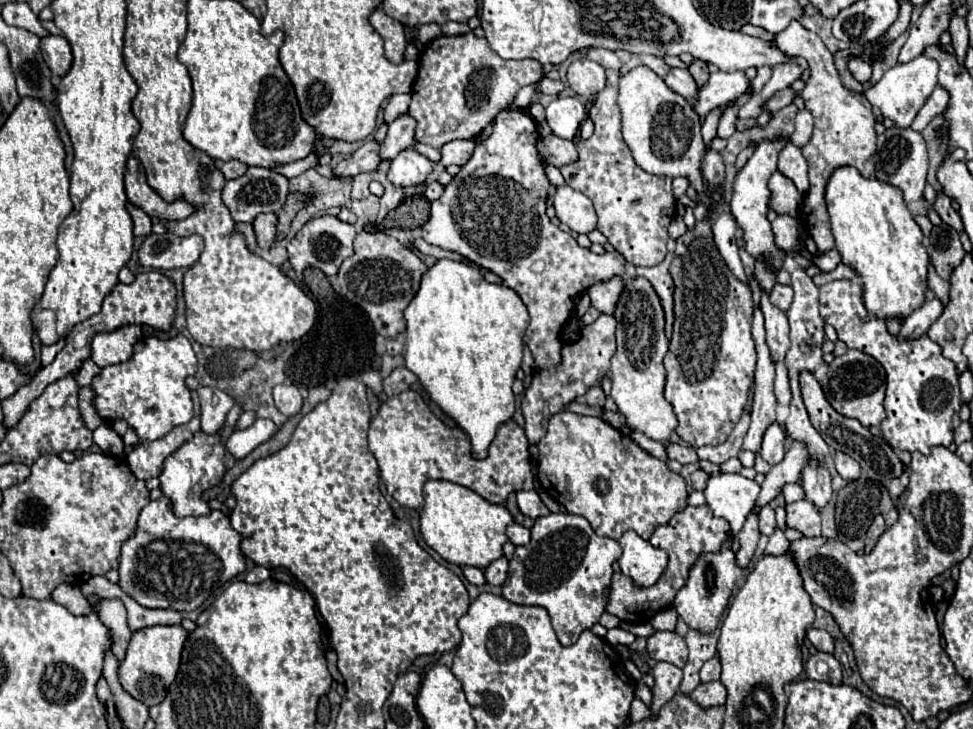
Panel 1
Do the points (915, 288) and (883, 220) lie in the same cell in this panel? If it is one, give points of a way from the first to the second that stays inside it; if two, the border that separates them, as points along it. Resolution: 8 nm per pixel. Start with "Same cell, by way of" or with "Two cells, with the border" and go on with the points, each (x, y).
Same cell, by way of (904, 275), (895, 251), (889, 244)

